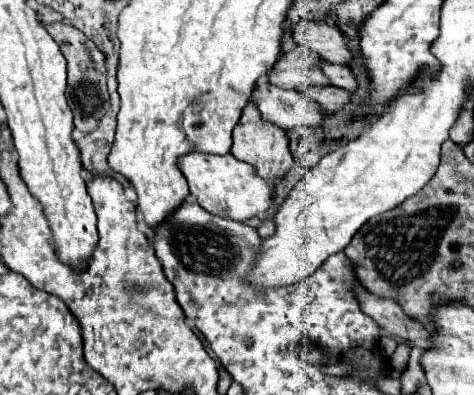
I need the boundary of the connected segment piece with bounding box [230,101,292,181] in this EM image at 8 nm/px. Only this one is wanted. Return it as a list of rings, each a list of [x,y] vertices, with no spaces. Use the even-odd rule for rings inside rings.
[[[250,101],[244,111],[242,117],[238,121],[238,125],[234,127],[234,145],[232,145],[232,155],[244,163],[250,163],[252,167],[256,167],[256,173],[262,175],[268,181],[276,181],[276,177],[286,175],[286,171],[292,167],[292,153],[288,147],[288,135],[282,127],[260,119],[260,111],[256,107],[254,101]]]

